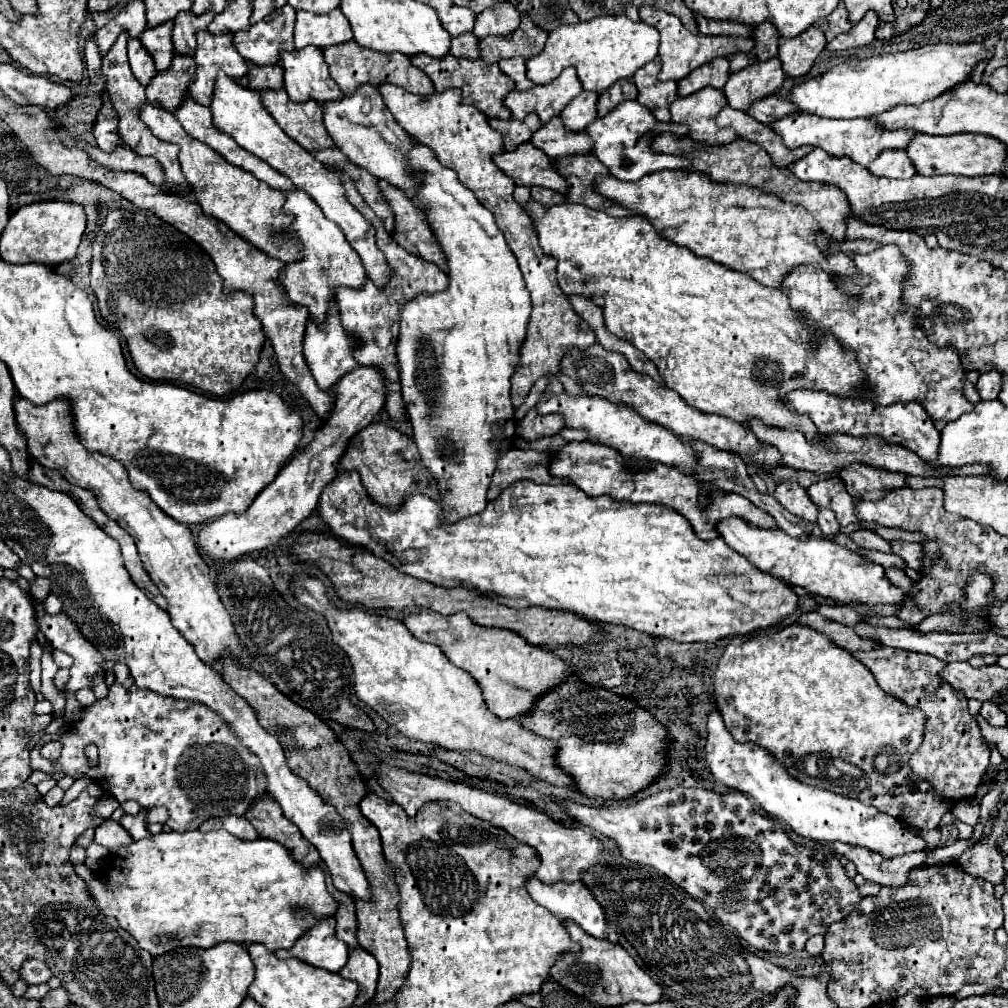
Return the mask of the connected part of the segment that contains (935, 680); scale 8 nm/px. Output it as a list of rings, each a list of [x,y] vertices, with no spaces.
[[[874,647],[872,651],[854,651],[854,657],[864,663],[876,677],[880,689],[908,707],[916,707],[926,715],[924,741],[918,751],[910,757],[912,775],[930,783],[930,793],[952,803],[972,799],[980,783],[982,773],[990,761],[990,747],[984,739],[978,723],[968,713],[968,699],[962,691],[954,689],[950,683],[940,679],[938,671],[946,665],[940,659],[924,653],[894,649],[894,647]]]

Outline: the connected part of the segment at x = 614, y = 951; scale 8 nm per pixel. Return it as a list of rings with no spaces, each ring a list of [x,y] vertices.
[[[580,931],[580,953],[564,953],[552,967],[552,977],[566,989],[586,997],[592,1003],[604,1007],[618,1007],[630,1001],[656,1003],[664,997],[662,985],[656,983],[620,945],[612,945],[608,939],[596,939]]]

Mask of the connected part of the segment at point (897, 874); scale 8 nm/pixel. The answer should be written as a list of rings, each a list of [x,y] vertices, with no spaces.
[[[824,843],[832,853],[842,855],[844,859],[852,861],[856,865],[856,871],[868,879],[876,881],[880,885],[902,885],[906,883],[906,873],[914,867],[920,867],[926,861],[926,851],[916,851],[916,853],[906,853],[902,857],[892,857],[884,859],[882,855],[868,851],[864,847],[852,847],[846,843]]]

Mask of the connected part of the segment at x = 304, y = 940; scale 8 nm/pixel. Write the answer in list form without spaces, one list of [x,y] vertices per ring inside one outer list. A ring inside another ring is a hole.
[[[334,917],[320,921],[306,935],[302,935],[290,949],[280,949],[280,959],[300,959],[314,967],[338,973],[348,961],[350,949],[334,935]]]

